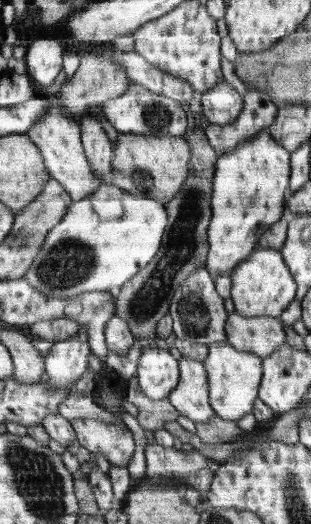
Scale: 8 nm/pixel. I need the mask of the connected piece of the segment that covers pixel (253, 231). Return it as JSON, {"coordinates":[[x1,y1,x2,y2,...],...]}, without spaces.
{"coordinates":[[260,130,252,136,252,140,238,145,231,152,217,156,214,162,210,197,212,214,206,231,208,253,204,261,204,268,213,278,224,272,230,273,236,265,246,260,248,254,258,245,258,236,262,237,283,216,283,203,290,184,290,152,279,146,266,130]]}

